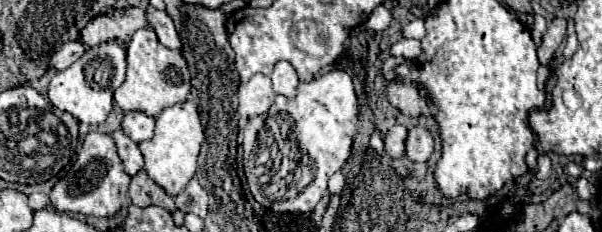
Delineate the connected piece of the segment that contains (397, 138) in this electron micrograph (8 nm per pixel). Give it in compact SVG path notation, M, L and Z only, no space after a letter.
M401 124L391 126L385 140L383 140L387 156L391 156L391 158L403 156L405 154L405 138L407 138L407 128L405 126L401 126Z

